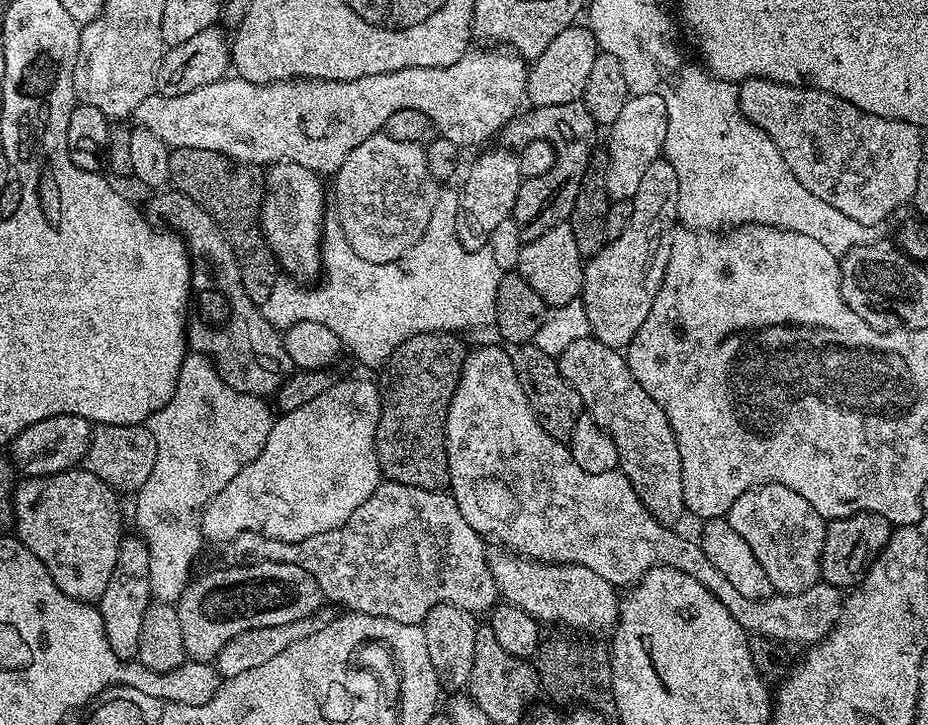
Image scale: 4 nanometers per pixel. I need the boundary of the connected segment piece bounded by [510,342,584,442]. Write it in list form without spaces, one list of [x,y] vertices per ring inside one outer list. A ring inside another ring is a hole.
[[[532,342],[515,345],[510,355],[514,362],[514,374],[518,374],[518,382],[530,402],[530,410],[534,410],[542,430],[555,440],[571,440],[574,426],[584,412],[584,403],[582,398],[578,398],[578,390],[562,378],[557,357],[544,353]]]

